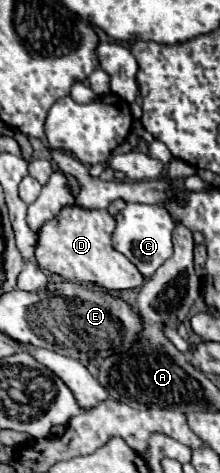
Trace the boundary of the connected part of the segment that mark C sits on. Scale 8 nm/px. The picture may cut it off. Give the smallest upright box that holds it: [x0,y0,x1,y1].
[112,204,174,278]

